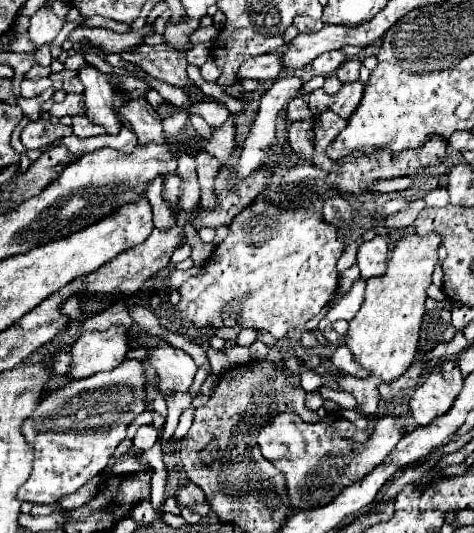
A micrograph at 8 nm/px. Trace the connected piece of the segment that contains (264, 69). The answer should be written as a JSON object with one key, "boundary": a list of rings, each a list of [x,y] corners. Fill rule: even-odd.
{"boundary":[[[265,54],[261,58],[251,58],[249,62],[245,62],[241,66],[241,70],[237,72],[237,78],[239,80],[261,80],[261,82],[267,82],[267,80],[275,80],[281,72],[281,62],[279,62],[279,56],[277,54]]]}

